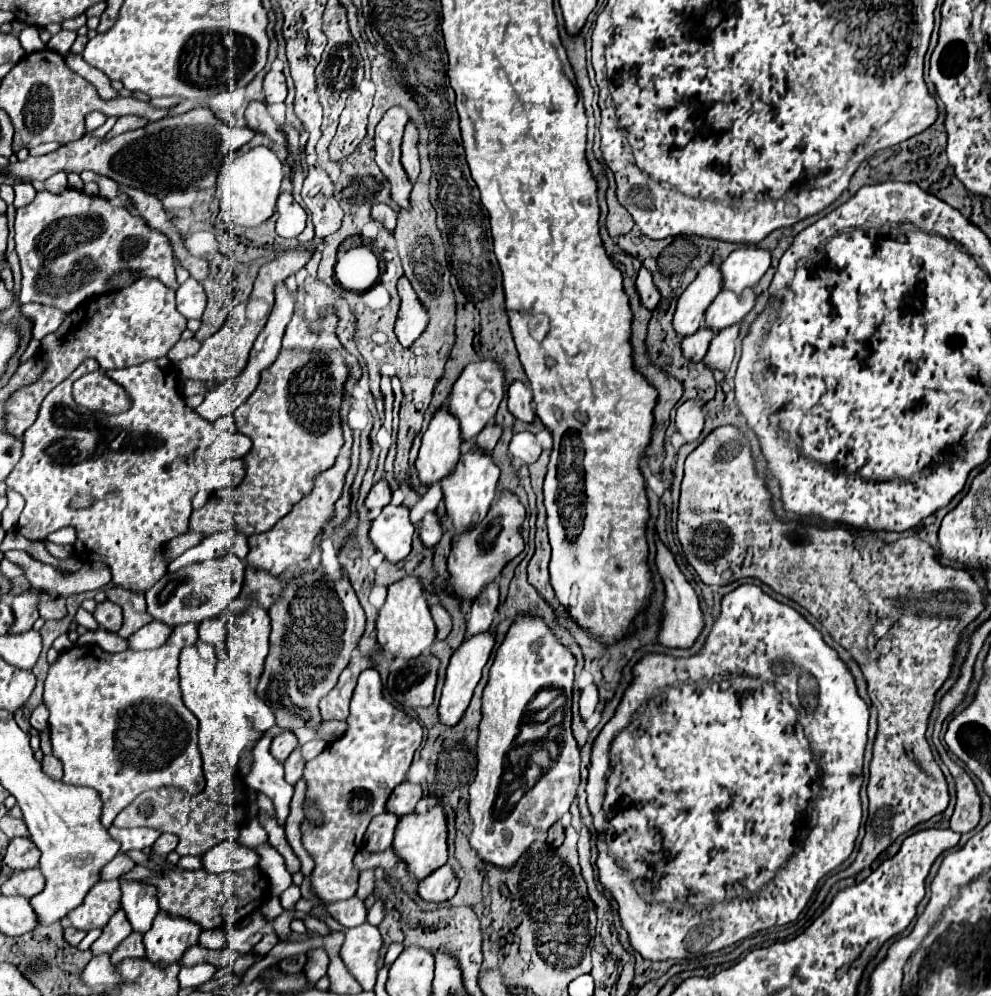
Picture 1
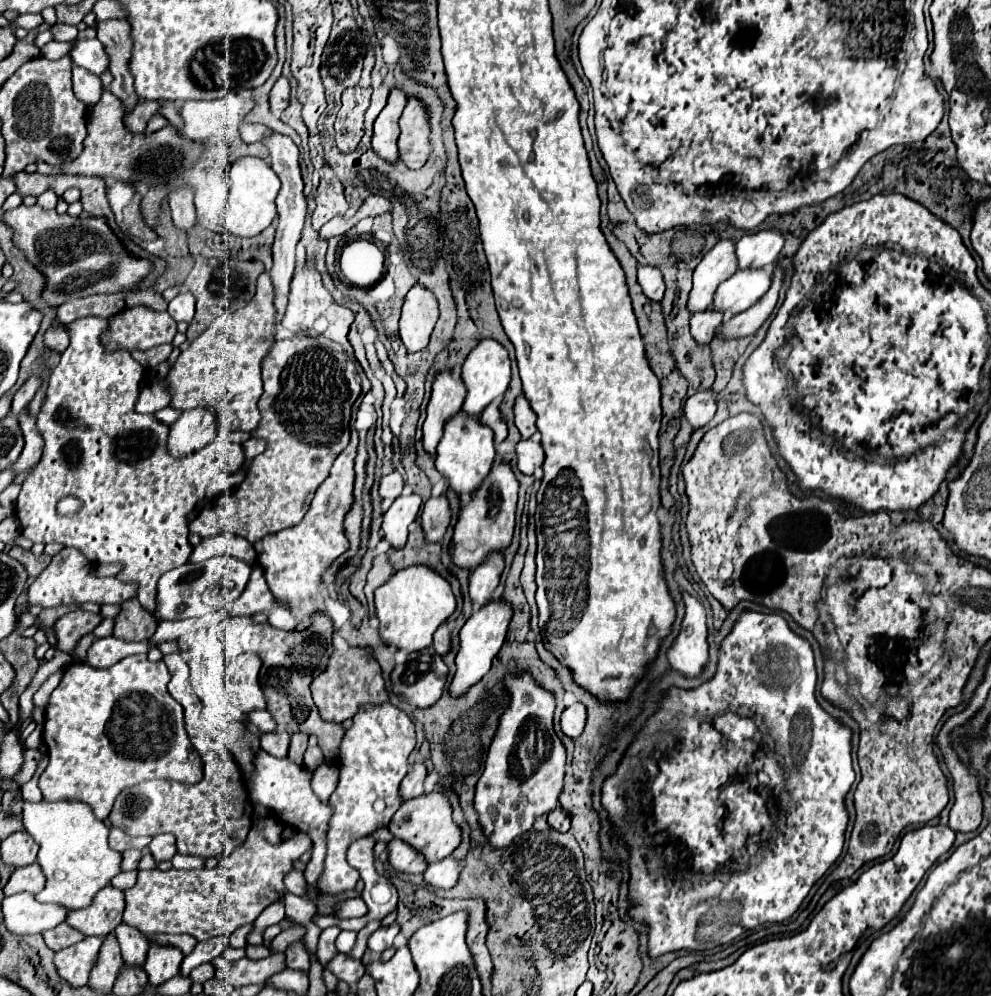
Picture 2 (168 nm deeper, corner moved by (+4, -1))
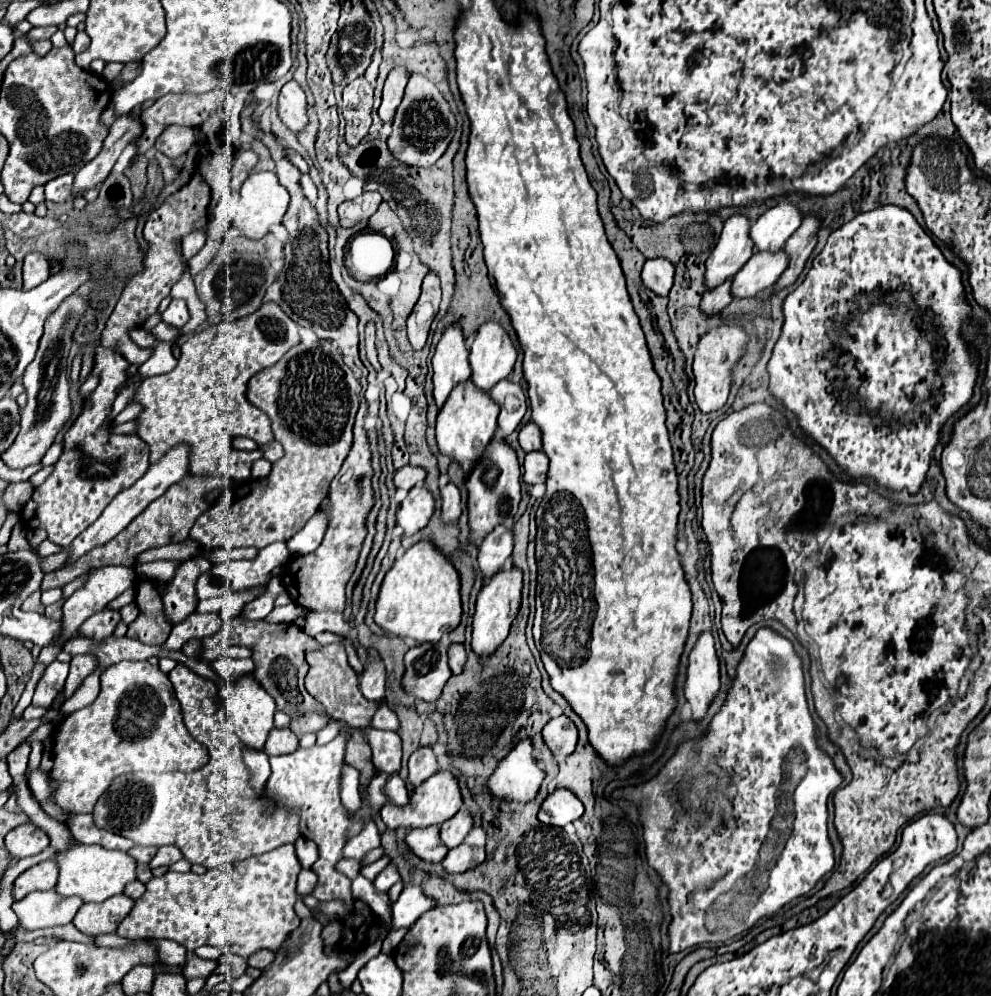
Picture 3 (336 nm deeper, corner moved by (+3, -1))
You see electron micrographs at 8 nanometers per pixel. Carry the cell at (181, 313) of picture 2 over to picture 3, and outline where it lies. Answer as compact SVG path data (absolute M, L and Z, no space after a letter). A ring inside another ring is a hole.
M173 299L171 305L163 311L163 321L181 329L189 321L189 307L183 299Z

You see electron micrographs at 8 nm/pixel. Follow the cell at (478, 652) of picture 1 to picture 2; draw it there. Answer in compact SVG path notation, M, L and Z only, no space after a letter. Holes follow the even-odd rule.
M490 599L480 611L474 611L470 615L470 619L464 623L460 631L460 651L456 655L458 671L450 685L452 695L462 695L464 691L468 691L468 687L472 687L476 681L480 681L490 671L492 659L498 655L506 639L510 619L512 619L512 605L506 599Z

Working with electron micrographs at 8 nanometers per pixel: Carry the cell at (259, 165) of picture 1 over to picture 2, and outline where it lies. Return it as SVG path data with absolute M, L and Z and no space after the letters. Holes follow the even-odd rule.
M242 157L230 169L230 189L232 197L222 215L222 225L238 237L254 237L264 231L276 217L276 195L280 191L280 179L268 165L268 161L258 157Z

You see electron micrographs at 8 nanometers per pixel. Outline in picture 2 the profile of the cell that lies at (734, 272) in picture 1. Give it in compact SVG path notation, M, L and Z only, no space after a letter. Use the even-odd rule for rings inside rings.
M762 229L744 235L736 243L738 267L740 269L760 269L772 265L784 247L784 235L780 229Z

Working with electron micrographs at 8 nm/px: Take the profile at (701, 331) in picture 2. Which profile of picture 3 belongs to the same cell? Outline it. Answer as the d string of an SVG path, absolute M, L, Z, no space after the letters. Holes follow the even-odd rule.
M727 279L717 289L711 289L711 291L703 293L703 297L701 297L701 313L703 315L709 315L709 317L711 315L719 315L731 303L729 285L731 285L731 279Z

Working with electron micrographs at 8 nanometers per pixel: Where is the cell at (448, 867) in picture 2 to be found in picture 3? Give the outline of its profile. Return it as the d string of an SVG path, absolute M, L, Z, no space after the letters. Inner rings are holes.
M461 843L459 847L449 849L449 853L441 861L441 865L447 873L463 873L463 871L479 865L483 859L485 859L485 849L477 849L467 843Z

